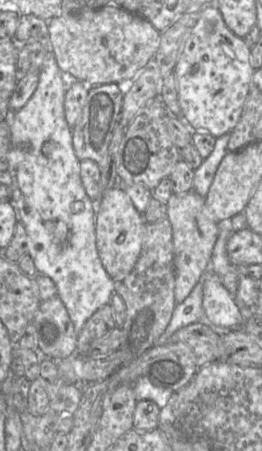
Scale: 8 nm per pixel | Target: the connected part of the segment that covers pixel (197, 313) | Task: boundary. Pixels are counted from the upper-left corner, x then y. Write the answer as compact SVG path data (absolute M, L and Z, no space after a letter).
M203 279L182 303L175 306L171 320L157 343L168 343L175 332L195 323L204 323Z

